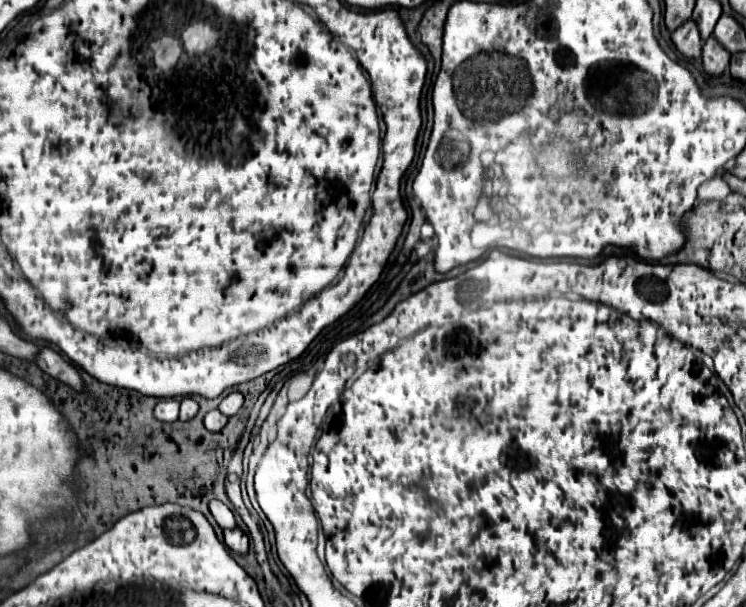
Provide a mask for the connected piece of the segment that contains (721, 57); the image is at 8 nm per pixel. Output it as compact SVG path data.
M712 34L702 46L702 60L704 60L704 70L708 74L720 76L724 72L724 68L728 66L730 52L726 48L722 48L722 44L718 44L718 40Z

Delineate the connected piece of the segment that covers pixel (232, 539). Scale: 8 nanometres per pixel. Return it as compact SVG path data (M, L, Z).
M238 526L224 528L224 544L234 552L240 552L240 554L248 552L248 536Z

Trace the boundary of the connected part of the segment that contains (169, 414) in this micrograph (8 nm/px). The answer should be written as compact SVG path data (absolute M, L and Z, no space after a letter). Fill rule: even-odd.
M162 398L154 408L154 416L162 422L174 422L174 420L178 420L178 408L180 408L178 400Z

